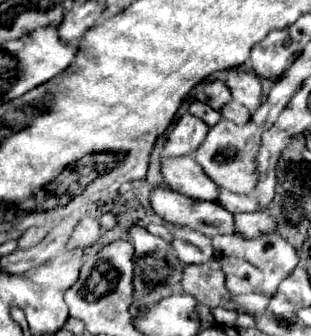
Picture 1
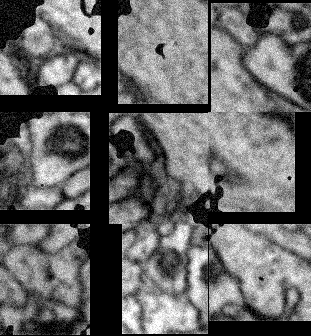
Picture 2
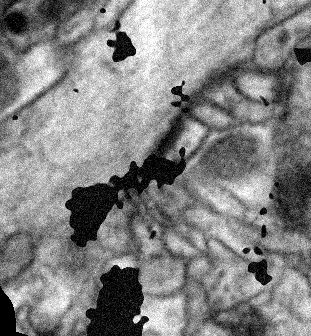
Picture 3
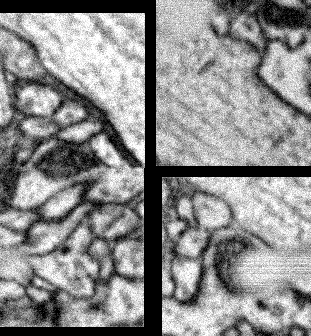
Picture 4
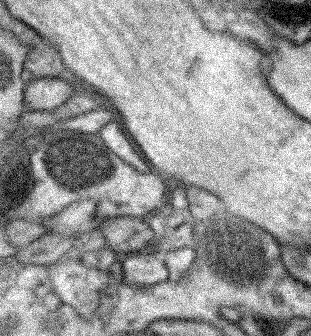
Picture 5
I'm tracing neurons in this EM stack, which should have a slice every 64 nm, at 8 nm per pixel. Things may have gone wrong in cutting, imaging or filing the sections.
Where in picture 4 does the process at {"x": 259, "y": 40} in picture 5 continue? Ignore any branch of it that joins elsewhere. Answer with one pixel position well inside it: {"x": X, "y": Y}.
{"x": 242, "y": 25}

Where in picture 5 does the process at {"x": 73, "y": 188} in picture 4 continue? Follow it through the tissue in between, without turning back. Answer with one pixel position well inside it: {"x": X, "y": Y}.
{"x": 78, "y": 218}

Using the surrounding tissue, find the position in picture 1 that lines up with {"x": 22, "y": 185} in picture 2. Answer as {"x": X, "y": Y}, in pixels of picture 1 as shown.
{"x": 275, "y": 194}

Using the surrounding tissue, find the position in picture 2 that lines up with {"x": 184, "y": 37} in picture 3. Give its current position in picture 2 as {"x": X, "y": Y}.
{"x": 143, "y": 33}

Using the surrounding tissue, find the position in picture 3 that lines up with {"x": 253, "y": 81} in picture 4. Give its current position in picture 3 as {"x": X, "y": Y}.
{"x": 61, "y": 83}

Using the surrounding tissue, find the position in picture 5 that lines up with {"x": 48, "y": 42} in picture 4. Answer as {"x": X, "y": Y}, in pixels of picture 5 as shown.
{"x": 72, "y": 37}

